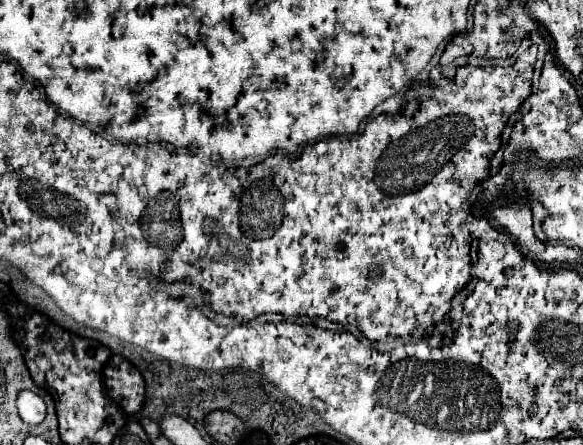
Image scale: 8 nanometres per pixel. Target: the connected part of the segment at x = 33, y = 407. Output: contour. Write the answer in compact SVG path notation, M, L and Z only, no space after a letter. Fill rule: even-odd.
M21 391L19 393L17 409L19 409L19 417L25 423L31 423L31 425L41 423L45 419L45 415L47 415L43 399L39 395L35 395L33 391Z

